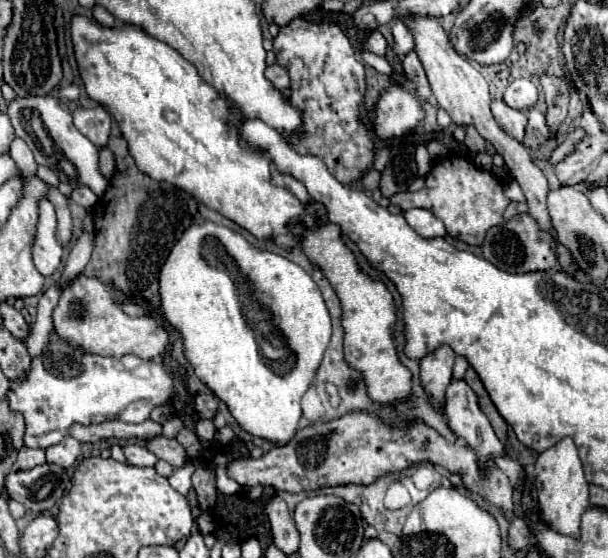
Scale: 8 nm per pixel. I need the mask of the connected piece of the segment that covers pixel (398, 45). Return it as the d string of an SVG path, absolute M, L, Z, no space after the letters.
M403 19L395 21L395 25L393 25L393 37L395 37L395 51L399 55L405 55L405 53L409 53L415 47L411 29L405 25Z

